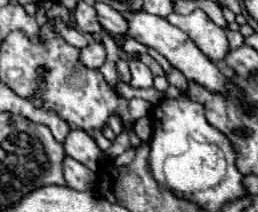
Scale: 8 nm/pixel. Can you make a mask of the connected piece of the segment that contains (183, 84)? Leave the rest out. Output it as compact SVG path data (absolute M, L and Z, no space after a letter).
M172 68L170 74L166 74L166 78L168 78L168 82L174 84L180 92L184 92L184 94L188 92L188 80L186 80L186 78L182 76L182 72L178 72L176 68Z

